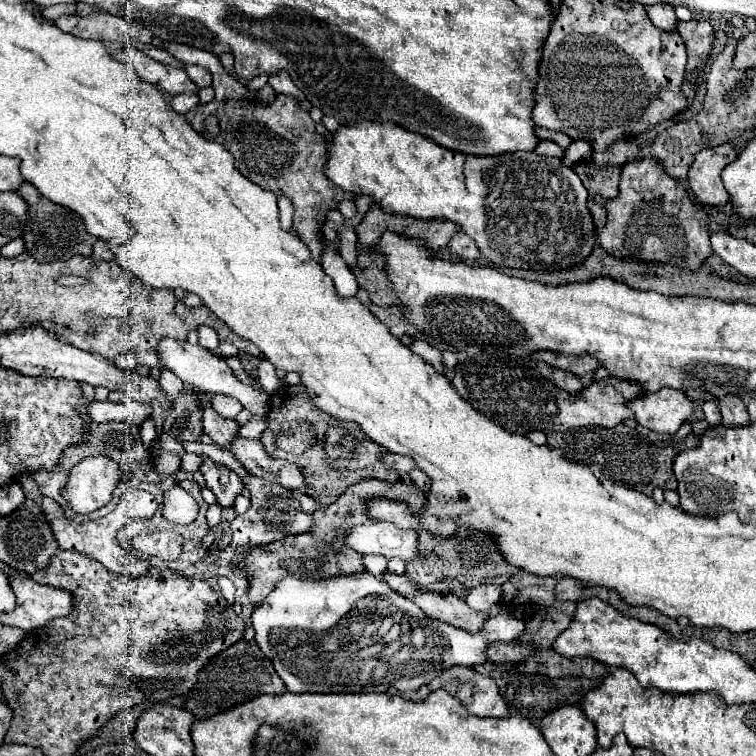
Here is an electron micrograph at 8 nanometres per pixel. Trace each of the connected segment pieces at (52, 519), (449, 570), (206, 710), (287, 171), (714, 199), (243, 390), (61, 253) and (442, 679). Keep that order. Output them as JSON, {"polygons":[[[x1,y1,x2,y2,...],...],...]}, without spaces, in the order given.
{"polygons":[[[23,474,21,478,21,486,23,486,23,492,27,498,35,500,39,504,39,508,43,508,47,520,49,520,49,526,57,538,57,544,59,548,63,550,75,550,79,554,85,554,97,562,101,562,107,570,111,572,117,572,117,574,125,574,125,576,133,576,133,554,129,550,125,550,119,540,117,540,117,532,123,528,123,514,121,512,111,512,99,520,91,520,91,522,83,522,83,524,77,524,69,518,65,518,65,512,63,508,53,500,53,498,47,498,39,492,39,486,35,484,33,476,31,474]],[[459,528,455,536,433,536,429,530,421,530,419,532,421,540,427,540,421,546,423,550,431,552,433,558,429,558,429,562,421,564,421,562,411,562,407,564,405,574,417,584,417,586,427,586,433,584,445,576,453,576,457,580,461,580,467,588,479,586,479,584,505,584,509,578,513,578,513,574,517,574,521,568,509,564,499,546,497,540,493,538,491,532,481,532,475,528]],[[239,640,237,644,219,652,215,658,219,658,219,660,209,660,201,668,199,680,193,686,193,692,189,692,187,700,185,700,185,708,189,712,193,712,197,718,211,718,219,712,231,710,243,702,263,696,263,694,283,694,285,692,285,684,281,682,273,664,259,650,259,646,255,642]],[[279,94,269,106,261,106,261,102,253,100,225,100,199,104,187,112,187,122,193,126,195,132,205,136,203,120,211,114,219,116,221,128,219,136,215,136,215,142,219,142,233,154,235,168,253,184,271,190,277,196,287,196,293,200,293,230,309,246,313,260,321,262,321,256,325,252,323,226,327,222,327,212,335,210,343,198,355,200,357,194,343,192,325,178,325,140,315,130,315,122,311,120,309,112,301,108,297,98]],[[721,144,717,148,703,148,697,152,695,162,689,168,689,188,701,204,719,206,729,202,729,194,721,182,721,170,737,158,731,144]],[[165,338,161,340,159,344,159,354,161,354,161,362,159,366,163,368,169,368,173,370,181,382,185,386,195,386,199,390,203,390,205,394,223,394,223,396,231,396,231,398,237,398,247,410,251,410,253,414,260,416,267,415,269,409,271,410,270,397,261,392,261,390,255,390,255,388,249,388,245,384,241,384,237,380,237,376,233,374,233,370,227,366,225,358,203,348,201,344,189,344,189,342,181,342,181,340,173,340,173,338]],[[23,182,21,188,17,190,17,194,27,202,27,226,21,234,21,240,25,242,27,254,31,254,37,262,45,264,45,262,67,260,77,254,81,254,81,256,93,254,93,244,97,242,97,238,85,230,85,224,79,218,79,214,75,214,73,210,69,210,61,204,51,202,29,182]],[[451,666,443,670,435,680,431,680,429,688,431,690,443,688,451,696,457,696,473,716,489,718,509,716,509,706,499,694,495,680,473,672,473,668]]]}

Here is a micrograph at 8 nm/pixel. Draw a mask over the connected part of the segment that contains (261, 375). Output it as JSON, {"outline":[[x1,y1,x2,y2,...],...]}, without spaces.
{"outline":[[261,358,257,362,257,380,259,380,259,384,263,386,263,390,267,394,273,394,279,388,279,384,281,384,279,378,277,378,275,366,267,358]]}

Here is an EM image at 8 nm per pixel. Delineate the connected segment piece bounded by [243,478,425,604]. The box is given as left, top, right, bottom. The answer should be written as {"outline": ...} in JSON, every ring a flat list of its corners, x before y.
{"outline":[[367,478,359,484,349,486,339,498,337,502,333,502,331,506,325,506,321,510,317,510,315,522,323,522,327,526,323,528,313,528,311,532,299,534,299,536,289,536,283,538,281,542,271,542,269,546,257,546,251,548,243,568,245,568,245,578,249,582,249,600,253,604,261,604,267,594,277,586,277,582,281,582,285,576,293,576,293,578,309,578,309,580,325,580,325,578,335,578,335,576,361,576,365,574,365,566,363,566,363,556,359,552,355,552,353,548,345,546,345,536,349,532,351,526,355,524,365,524,365,522,375,522,373,518,369,518,369,504,375,498,389,498,393,502,401,502,407,504,412,513,418,513,425,502,425,496,415,496,413,488,399,481,395,484,389,482,381,482,375,478]]}

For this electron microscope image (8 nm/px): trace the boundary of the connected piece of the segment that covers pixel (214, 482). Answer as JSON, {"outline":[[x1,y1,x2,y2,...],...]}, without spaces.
{"outline":[[211,458,203,460,199,472,203,474,207,488,211,488,215,492,217,504,219,506,233,506,235,496,241,494,241,490,243,490,241,478,233,470,213,462]]}

